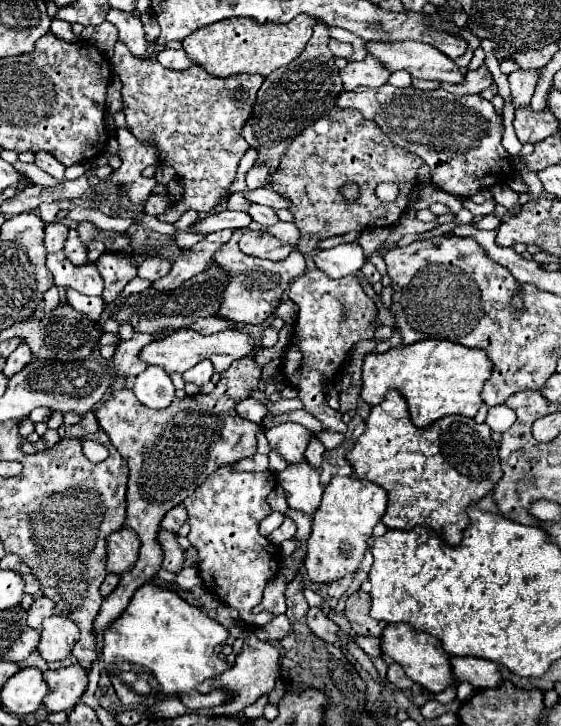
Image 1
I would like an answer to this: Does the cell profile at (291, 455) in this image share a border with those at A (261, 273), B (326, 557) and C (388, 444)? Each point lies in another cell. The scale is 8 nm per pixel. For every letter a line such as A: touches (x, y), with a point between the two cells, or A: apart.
A: apart
B: apart
C: apart

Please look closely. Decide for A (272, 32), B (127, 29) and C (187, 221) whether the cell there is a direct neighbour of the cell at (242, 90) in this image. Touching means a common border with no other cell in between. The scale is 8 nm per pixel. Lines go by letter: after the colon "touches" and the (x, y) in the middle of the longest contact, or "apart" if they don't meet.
A: touches (227, 76)
B: touches (133, 54)
C: touches (184, 212)

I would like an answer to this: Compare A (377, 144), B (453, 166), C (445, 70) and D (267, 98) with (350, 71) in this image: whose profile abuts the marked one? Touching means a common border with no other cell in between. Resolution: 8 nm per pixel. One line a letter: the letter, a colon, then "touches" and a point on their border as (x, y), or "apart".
A: apart
B: touches (366, 86)
C: touches (380, 62)
D: touches (341, 80)

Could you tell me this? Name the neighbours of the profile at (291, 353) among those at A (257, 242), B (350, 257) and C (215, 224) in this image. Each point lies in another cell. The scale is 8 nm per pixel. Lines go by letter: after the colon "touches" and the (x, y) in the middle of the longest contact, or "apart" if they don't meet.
A: apart
B: touches (331, 276)
C: apart

